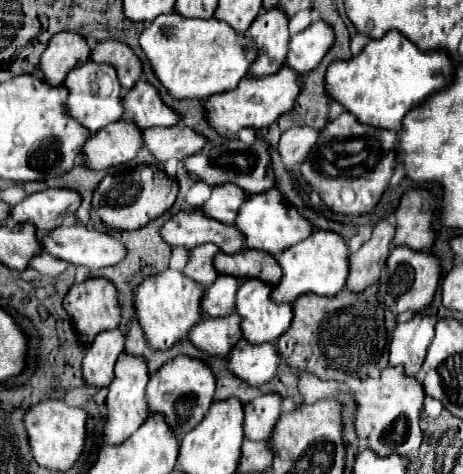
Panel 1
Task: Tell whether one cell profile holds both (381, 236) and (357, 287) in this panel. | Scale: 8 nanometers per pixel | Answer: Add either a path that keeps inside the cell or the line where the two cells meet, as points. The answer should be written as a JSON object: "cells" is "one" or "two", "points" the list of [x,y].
{"cells":"one","points":[[366,261]]}

